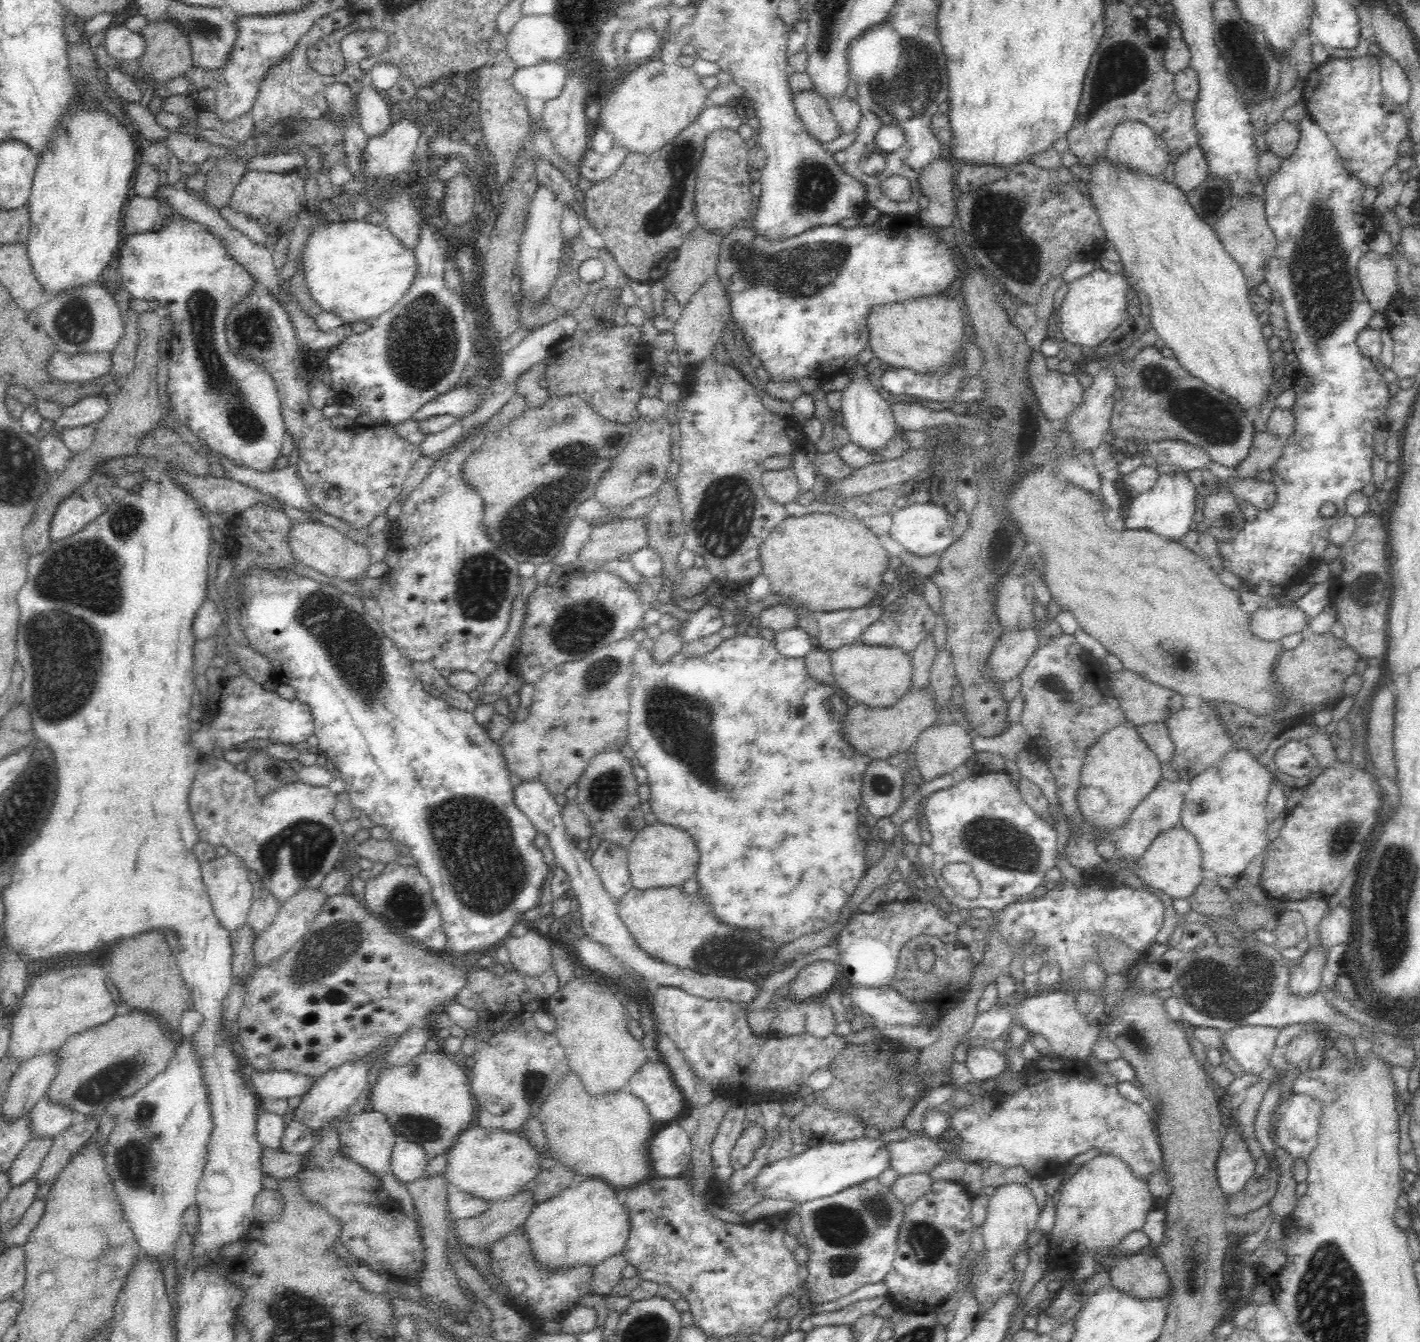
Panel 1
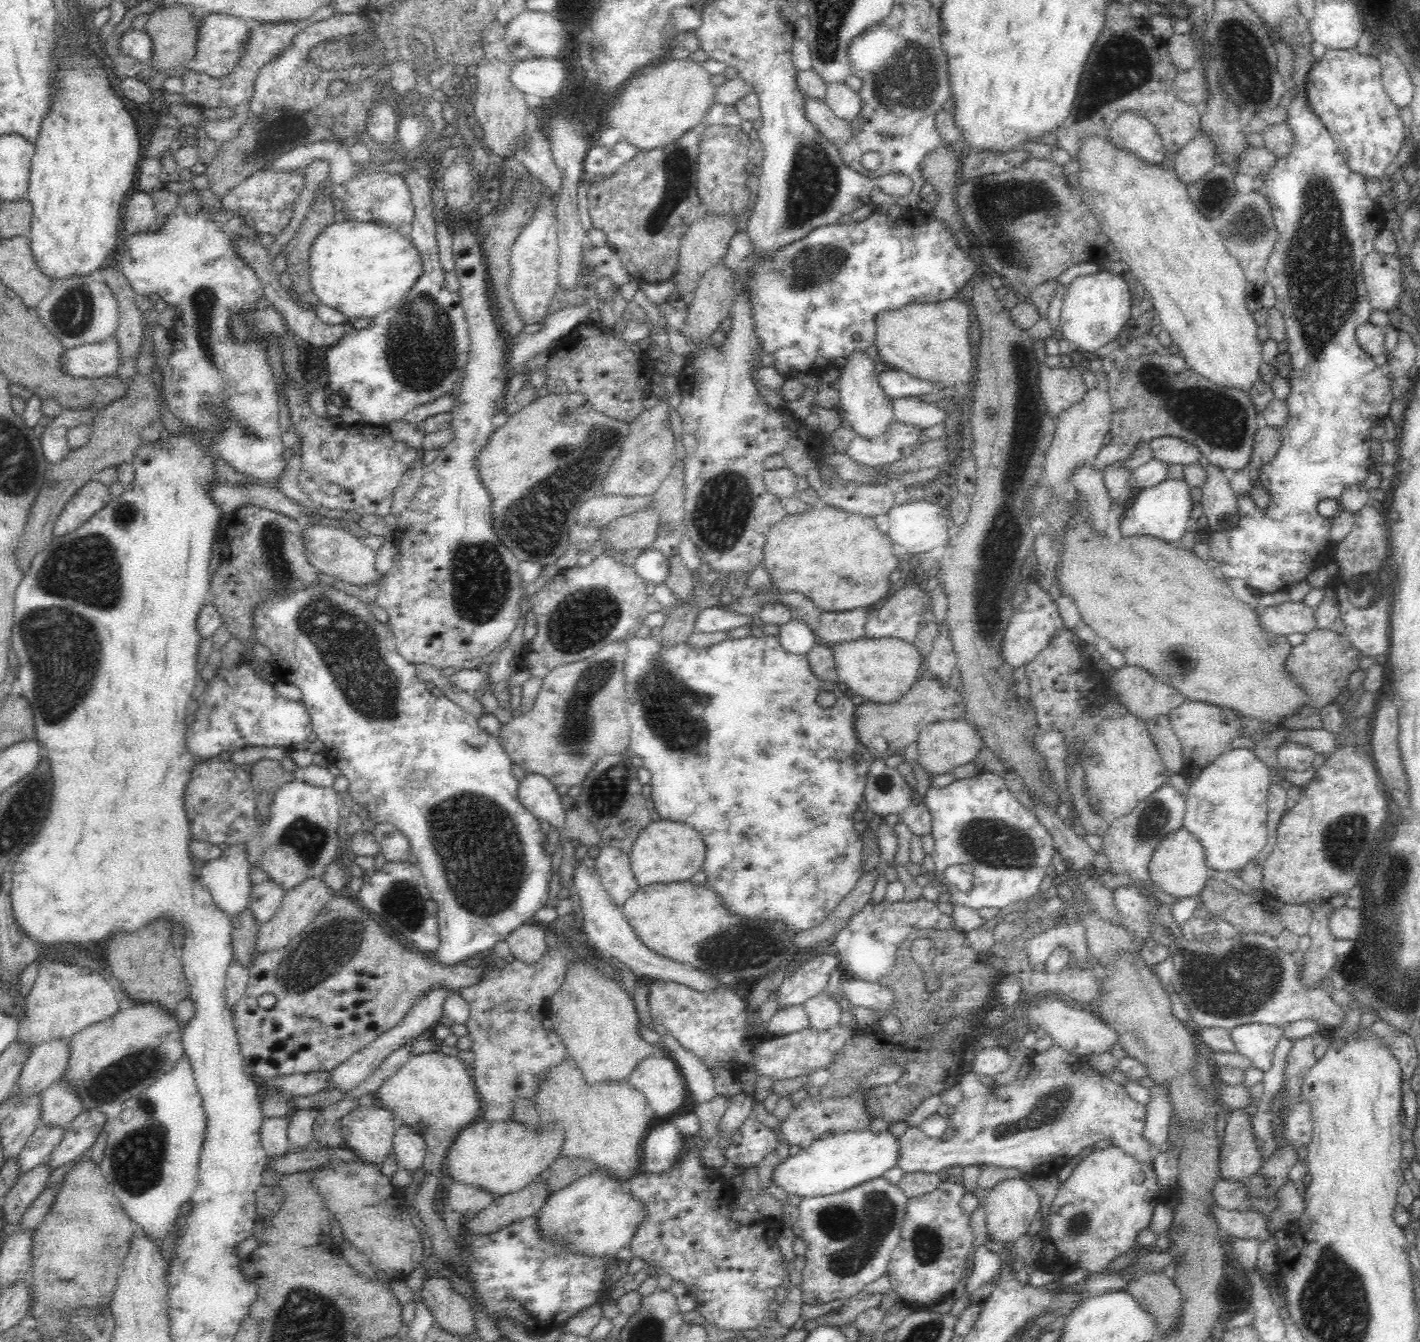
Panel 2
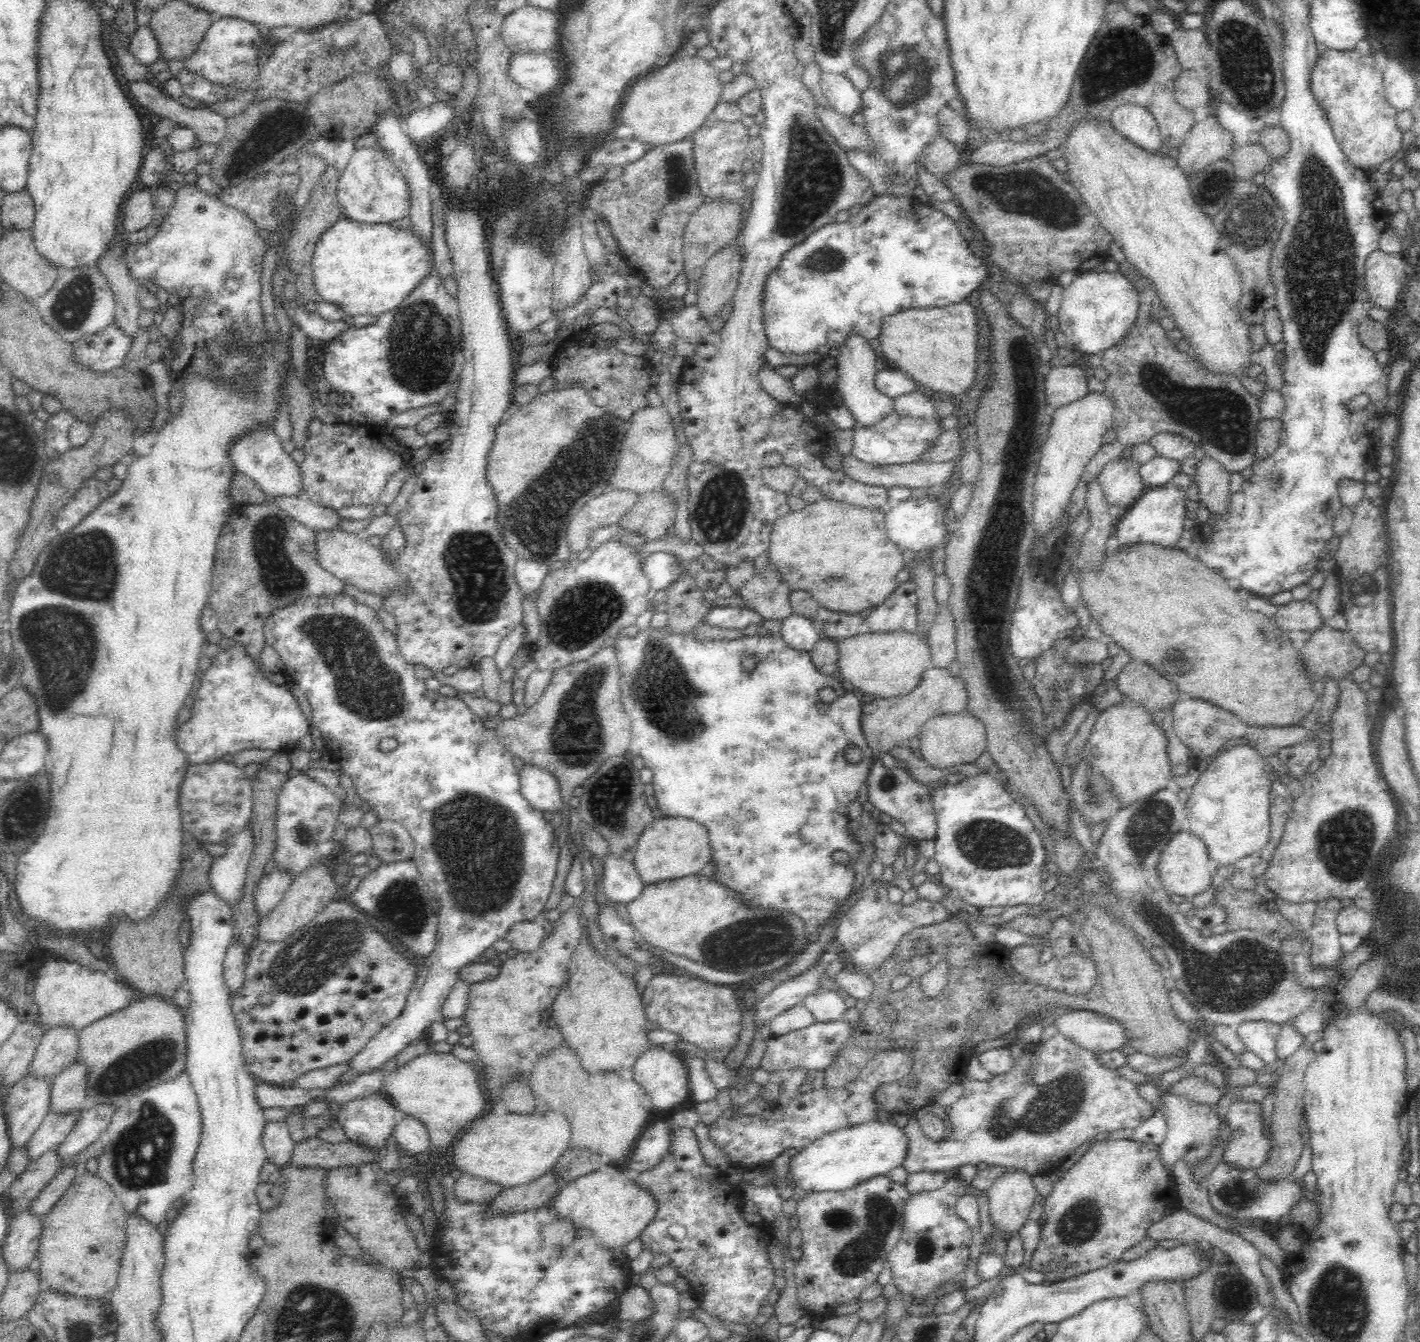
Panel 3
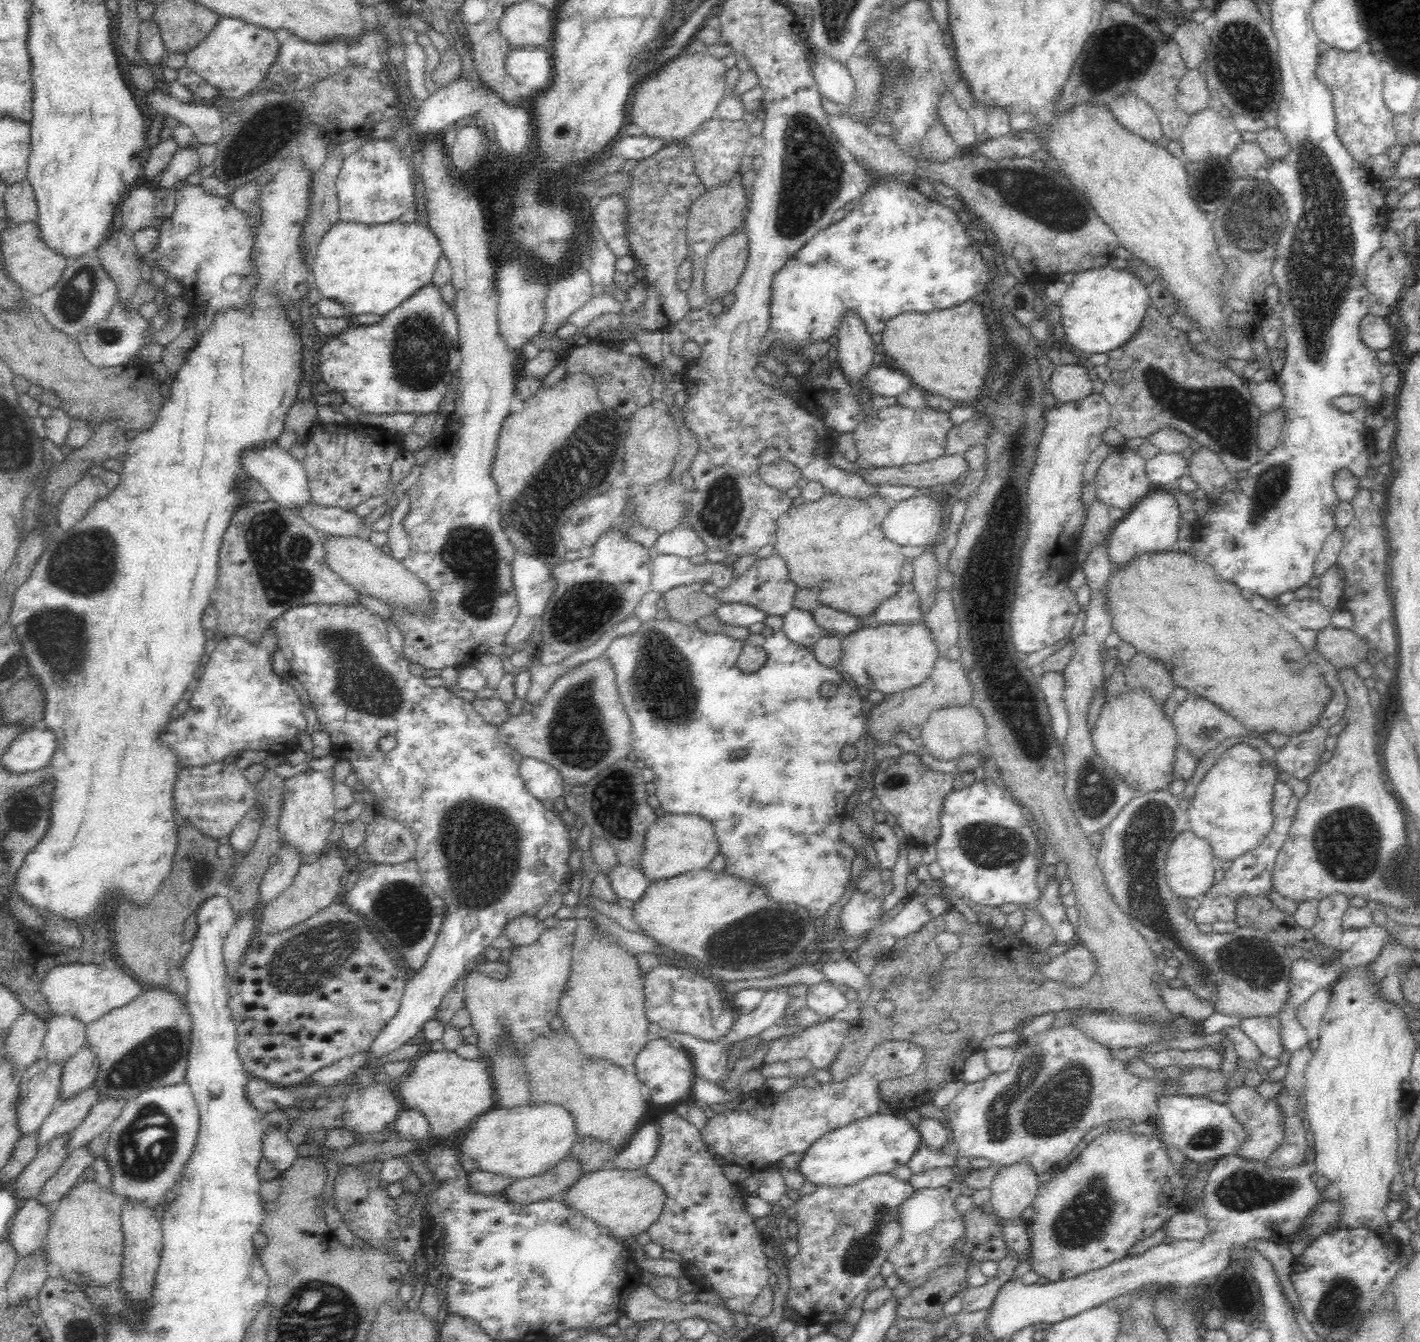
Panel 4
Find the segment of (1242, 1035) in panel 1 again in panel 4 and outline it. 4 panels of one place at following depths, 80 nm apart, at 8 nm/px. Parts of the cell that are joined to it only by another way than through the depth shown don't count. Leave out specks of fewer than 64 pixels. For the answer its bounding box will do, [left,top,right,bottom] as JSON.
[1239,1015,1282,1059]

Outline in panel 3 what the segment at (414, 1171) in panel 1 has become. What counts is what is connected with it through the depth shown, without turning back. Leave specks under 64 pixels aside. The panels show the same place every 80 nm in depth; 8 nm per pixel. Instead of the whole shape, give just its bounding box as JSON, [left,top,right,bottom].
[393,1116,429,1156]

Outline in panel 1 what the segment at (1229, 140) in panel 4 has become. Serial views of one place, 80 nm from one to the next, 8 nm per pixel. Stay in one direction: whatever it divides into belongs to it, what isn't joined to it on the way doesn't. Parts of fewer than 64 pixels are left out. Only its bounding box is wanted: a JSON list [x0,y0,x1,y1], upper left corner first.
[1174,146,1209,196]

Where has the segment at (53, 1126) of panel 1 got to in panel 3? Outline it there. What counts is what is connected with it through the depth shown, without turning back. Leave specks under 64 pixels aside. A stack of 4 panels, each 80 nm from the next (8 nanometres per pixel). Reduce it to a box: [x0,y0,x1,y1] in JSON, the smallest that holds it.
[50,1063,86,1115]

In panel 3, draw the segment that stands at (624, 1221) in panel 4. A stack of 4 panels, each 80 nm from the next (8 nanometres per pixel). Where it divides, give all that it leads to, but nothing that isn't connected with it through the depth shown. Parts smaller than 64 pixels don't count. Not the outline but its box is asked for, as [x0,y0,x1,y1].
[548,1172,656,1251]

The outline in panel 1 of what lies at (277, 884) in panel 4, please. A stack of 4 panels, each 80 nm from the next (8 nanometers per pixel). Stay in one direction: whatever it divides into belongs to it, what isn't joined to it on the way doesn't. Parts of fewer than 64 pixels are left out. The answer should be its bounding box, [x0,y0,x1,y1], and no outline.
[247,887,279,938]

